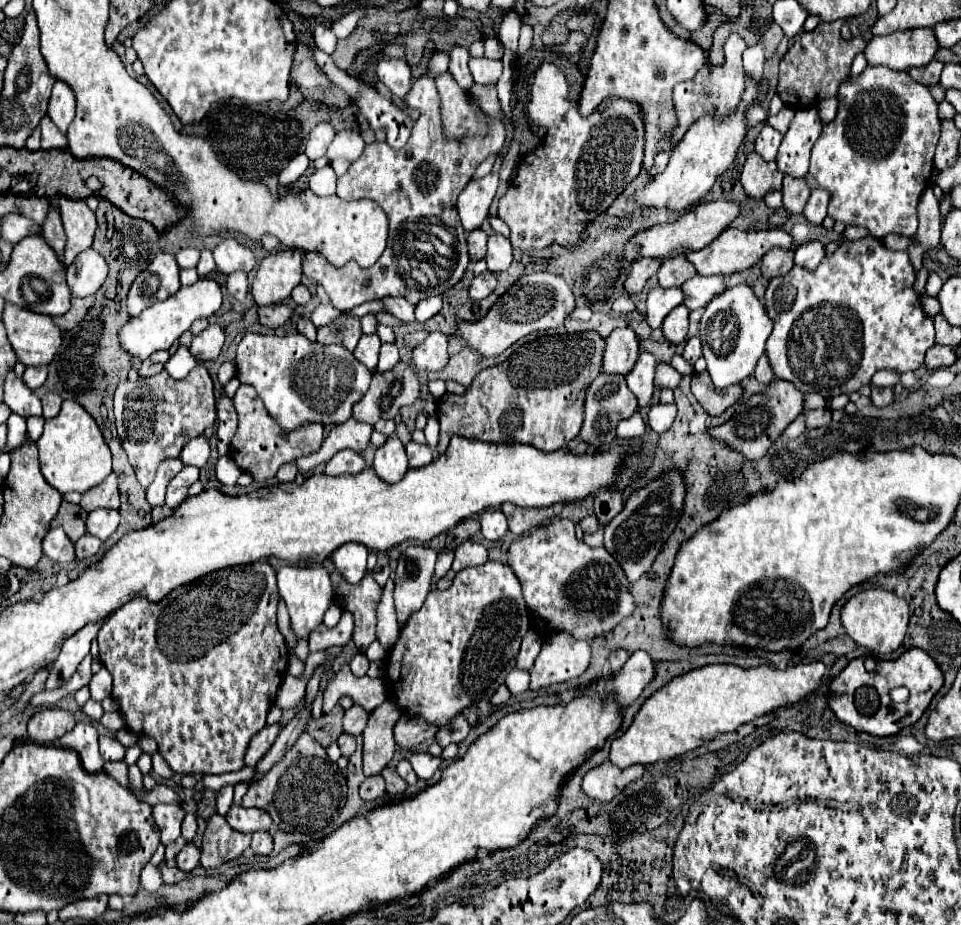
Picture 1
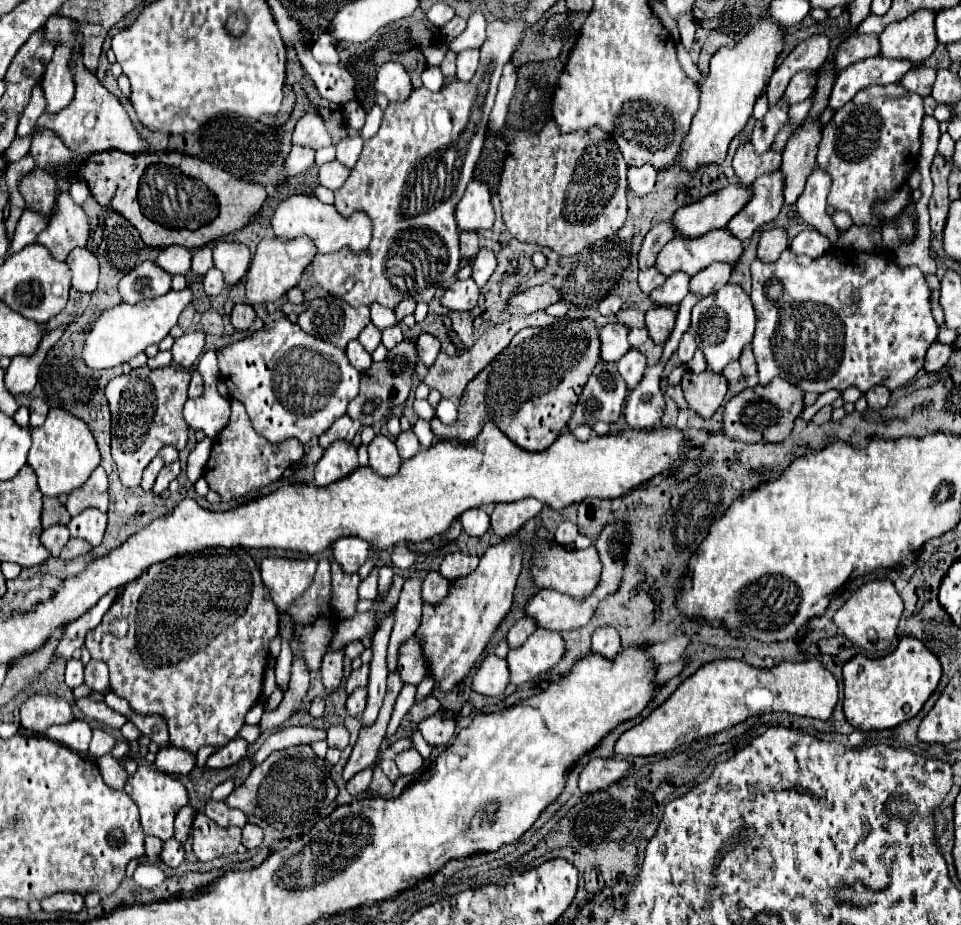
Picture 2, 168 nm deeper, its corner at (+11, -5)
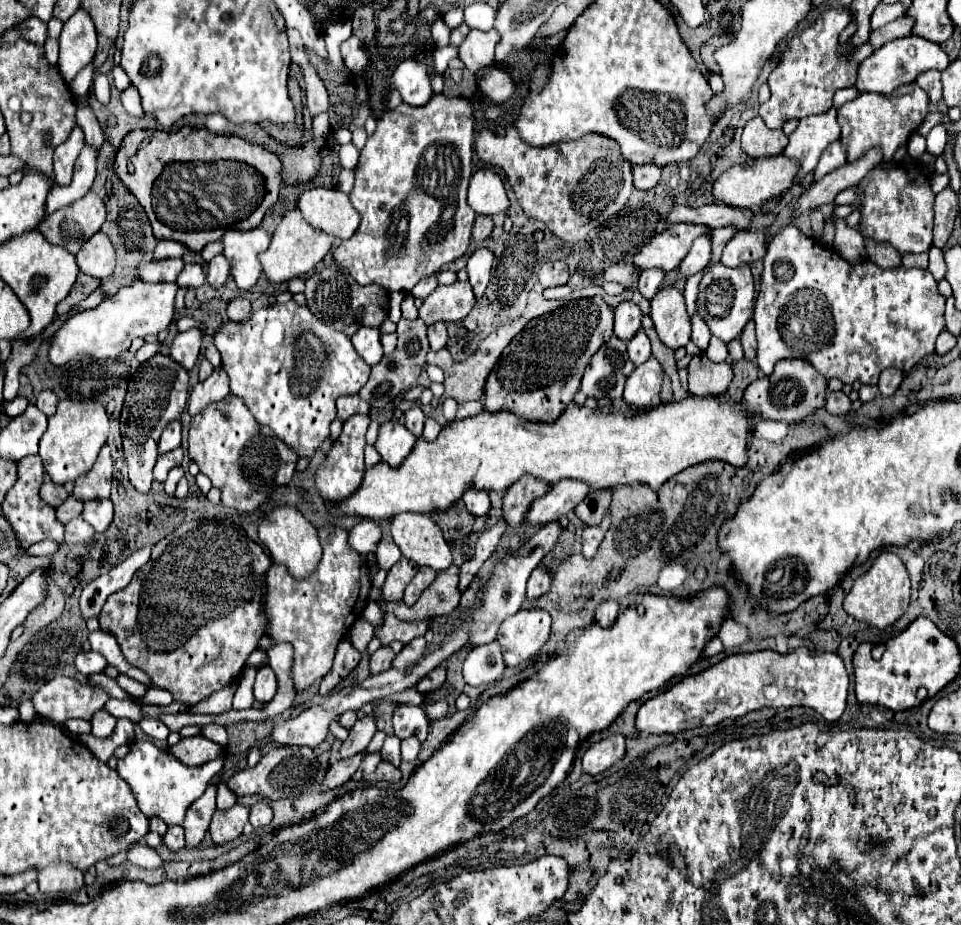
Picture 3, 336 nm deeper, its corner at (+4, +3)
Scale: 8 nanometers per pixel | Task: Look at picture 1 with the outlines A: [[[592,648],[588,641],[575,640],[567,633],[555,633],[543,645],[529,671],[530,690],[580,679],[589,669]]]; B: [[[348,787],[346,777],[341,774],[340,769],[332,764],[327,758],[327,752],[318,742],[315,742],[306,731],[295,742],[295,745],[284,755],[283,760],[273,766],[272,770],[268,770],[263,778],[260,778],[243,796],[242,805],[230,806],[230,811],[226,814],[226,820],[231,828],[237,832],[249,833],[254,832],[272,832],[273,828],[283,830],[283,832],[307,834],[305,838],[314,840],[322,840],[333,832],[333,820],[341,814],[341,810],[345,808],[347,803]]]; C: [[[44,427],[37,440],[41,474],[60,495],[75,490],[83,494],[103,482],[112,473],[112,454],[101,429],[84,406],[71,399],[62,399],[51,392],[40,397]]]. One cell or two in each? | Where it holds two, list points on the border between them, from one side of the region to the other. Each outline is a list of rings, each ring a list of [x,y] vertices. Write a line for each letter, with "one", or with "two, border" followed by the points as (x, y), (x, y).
A: one
B: two, border (241, 805), (263, 809), (270, 816), (273, 827)
C: two, border (64, 399), (61, 402), (58, 413), (53, 417), (44, 419)

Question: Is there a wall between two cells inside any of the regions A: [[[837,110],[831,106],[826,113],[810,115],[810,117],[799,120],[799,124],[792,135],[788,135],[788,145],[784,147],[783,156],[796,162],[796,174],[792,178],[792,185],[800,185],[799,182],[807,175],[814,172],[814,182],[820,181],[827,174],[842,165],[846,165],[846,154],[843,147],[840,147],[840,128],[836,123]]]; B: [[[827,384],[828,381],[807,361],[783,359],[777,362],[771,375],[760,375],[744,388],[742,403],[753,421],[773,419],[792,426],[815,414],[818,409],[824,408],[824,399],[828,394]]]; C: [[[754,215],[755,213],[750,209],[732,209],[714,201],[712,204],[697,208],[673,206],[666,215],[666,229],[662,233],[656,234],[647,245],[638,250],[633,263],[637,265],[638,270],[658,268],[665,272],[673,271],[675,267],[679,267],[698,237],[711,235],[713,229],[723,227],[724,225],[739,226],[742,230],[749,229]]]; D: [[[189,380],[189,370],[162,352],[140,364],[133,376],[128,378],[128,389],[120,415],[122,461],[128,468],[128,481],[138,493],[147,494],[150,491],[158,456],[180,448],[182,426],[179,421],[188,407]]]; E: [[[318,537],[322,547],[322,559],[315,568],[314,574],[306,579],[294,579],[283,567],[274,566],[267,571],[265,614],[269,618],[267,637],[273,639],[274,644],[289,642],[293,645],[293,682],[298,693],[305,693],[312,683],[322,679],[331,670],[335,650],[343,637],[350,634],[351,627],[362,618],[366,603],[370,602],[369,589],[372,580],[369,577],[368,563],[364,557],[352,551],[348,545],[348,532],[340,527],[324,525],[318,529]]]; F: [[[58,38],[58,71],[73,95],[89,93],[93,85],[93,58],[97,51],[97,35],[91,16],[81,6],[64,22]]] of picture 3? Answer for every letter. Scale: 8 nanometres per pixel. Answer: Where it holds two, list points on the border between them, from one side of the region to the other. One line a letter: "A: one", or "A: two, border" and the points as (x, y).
A: two, border (838, 140), (835, 140), (820, 155), (814, 171)
B: one
C: two, border (666, 228), (676, 222), (693, 222), (709, 226), (712, 229)
D: two, border (178, 422), (172, 421), (162, 431), (157, 444), (158, 455)
E: one
F: two, border (92, 61), (74, 77), (70, 88)

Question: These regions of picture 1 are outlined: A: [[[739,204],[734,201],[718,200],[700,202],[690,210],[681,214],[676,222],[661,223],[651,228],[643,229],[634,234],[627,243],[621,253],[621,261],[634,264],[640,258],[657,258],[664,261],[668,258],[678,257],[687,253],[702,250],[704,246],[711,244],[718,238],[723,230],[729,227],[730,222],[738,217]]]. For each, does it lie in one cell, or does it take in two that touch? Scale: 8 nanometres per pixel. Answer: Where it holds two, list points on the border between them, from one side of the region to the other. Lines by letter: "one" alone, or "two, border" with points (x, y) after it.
A: one

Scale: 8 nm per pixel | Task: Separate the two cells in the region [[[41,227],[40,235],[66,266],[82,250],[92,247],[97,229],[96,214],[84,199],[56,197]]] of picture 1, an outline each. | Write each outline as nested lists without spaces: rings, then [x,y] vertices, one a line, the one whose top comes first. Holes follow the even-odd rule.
[[[56,197],[54,206],[58,207],[66,235],[64,265],[71,263],[82,250],[92,247],[97,229],[96,214],[87,206],[84,199]]]
[[[52,207],[48,212],[47,220],[41,222],[41,227],[40,235],[43,236],[46,244],[57,253],[58,258],[63,259],[66,235],[58,207]]]

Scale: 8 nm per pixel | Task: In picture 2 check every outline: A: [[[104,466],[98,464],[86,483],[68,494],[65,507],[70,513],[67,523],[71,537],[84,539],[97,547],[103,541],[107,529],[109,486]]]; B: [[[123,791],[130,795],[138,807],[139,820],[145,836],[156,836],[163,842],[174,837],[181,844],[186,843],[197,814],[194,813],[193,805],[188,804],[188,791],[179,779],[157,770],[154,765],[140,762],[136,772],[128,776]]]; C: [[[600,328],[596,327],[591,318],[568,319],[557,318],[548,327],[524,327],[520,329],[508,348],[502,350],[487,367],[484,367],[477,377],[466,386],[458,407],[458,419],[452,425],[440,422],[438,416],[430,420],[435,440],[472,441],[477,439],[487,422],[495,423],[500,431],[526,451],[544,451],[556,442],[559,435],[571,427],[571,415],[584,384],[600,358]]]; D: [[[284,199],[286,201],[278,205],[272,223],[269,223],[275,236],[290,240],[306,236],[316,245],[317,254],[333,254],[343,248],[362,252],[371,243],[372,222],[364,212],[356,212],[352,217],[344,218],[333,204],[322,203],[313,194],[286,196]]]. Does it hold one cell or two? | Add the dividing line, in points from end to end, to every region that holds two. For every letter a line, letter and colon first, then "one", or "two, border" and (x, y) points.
A: two, border (106, 512), (88, 507), (71, 516)
B: two, border (187, 804), (175, 815), (173, 822), (174, 836)
C: one
D: one

